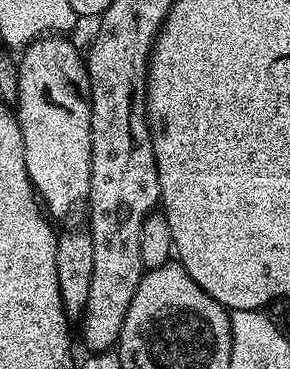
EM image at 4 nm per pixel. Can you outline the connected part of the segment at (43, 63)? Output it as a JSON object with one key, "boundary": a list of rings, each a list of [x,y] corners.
{"boundary":[[[67,35],[39,37],[22,50],[23,58],[17,61],[17,116],[25,143],[29,179],[40,202],[52,218],[69,216],[74,211],[75,204],[82,197],[84,200],[91,188],[91,81],[87,78],[84,54],[81,49],[79,53],[78,47],[69,38]]]}

